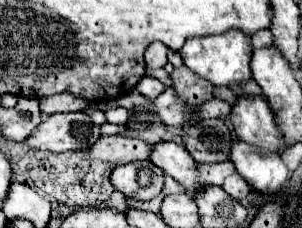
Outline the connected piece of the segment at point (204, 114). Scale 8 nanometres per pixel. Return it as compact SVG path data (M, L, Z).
M212 98L208 100L208 104L204 104L198 112L200 118L220 118L220 116L230 116L230 110L232 106L224 100L218 100L218 98Z

